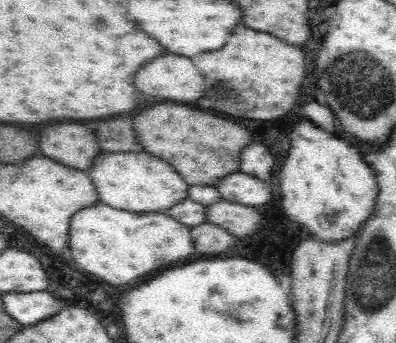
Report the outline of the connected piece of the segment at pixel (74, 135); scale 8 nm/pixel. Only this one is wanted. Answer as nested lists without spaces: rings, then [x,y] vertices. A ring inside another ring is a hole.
[[[50,125],[42,127],[38,133],[40,153],[48,159],[56,159],[72,169],[88,169],[94,155],[98,155],[98,145],[94,135],[84,125]]]

